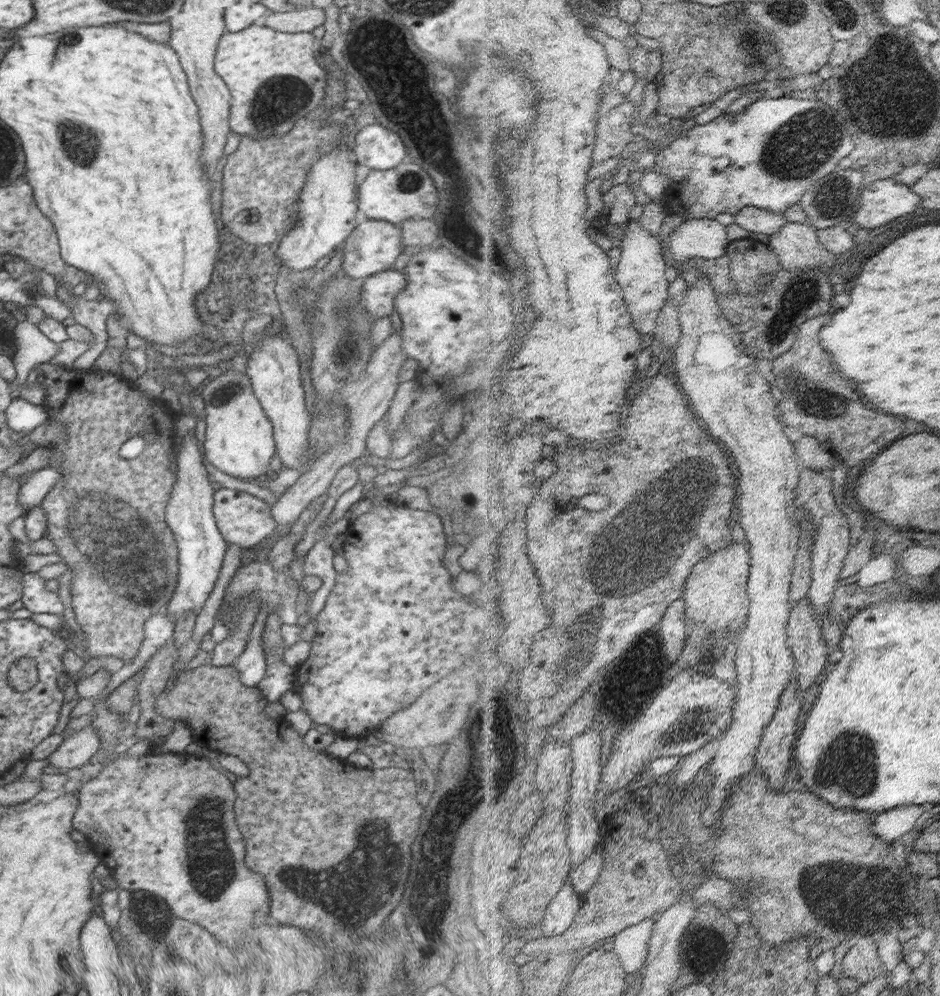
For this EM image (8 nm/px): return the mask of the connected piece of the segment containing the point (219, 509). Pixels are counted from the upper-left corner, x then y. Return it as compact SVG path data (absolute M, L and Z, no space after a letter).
M216 488L213 500L213 515L220 534L227 543L251 548L272 534L278 524L273 519L271 503L240 490Z

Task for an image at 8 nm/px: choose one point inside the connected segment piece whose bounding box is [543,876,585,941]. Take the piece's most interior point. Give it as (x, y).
(562, 912)

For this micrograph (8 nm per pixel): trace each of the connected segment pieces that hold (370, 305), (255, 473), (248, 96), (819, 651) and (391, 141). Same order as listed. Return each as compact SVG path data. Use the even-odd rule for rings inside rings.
M394 269L378 272L364 279L361 305L373 318L388 317L395 310L395 298L407 285L405 274Z
M234 364L221 369L222 374L201 392L206 405L205 457L210 464L231 477L263 480L270 469L270 458L277 450L272 423L262 411L243 369Z
M248 26L242 32L224 34L218 44L215 56L215 71L230 88L230 130L241 134L243 138L249 134L258 134L260 128L252 120L254 98L270 78L300 78L312 90L312 102L321 102L326 88L326 72L314 57L318 43L312 32L286 33L267 26Z
M810 597L803 598L801 603L793 607L793 613L789 624L789 645L793 647L795 659L797 660L796 672L801 682L801 692L804 694L806 688L815 688L825 676L826 666L830 660L830 646L824 640L824 620L820 617L819 610L814 606Z
M374 123L354 133L354 153L360 165L373 170L387 171L408 161L407 148L399 134Z

